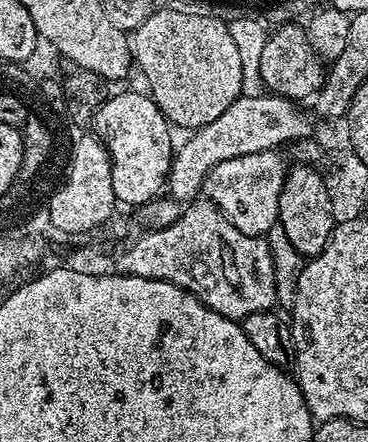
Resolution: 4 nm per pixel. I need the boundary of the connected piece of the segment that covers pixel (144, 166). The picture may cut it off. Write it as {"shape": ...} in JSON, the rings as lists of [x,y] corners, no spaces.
{"shape":[[[144,91],[113,92],[96,112],[94,129],[108,146],[117,202],[121,206],[139,207],[147,201],[157,200],[165,188],[168,172],[172,170],[174,144],[172,145],[173,130],[151,96]]]}

